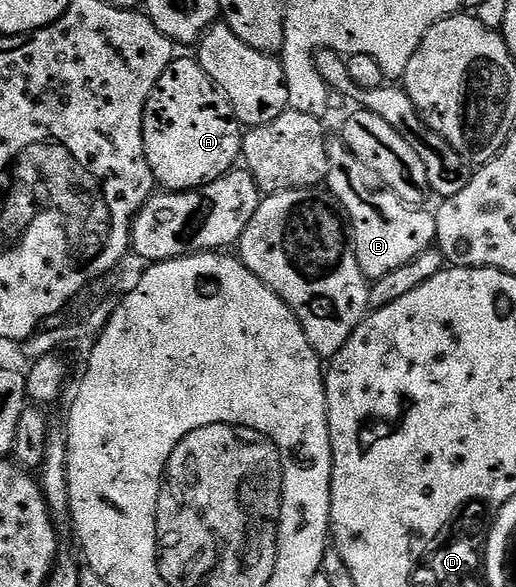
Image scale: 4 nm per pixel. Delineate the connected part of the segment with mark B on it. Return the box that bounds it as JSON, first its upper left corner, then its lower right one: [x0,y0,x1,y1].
[325,140,437,283]

